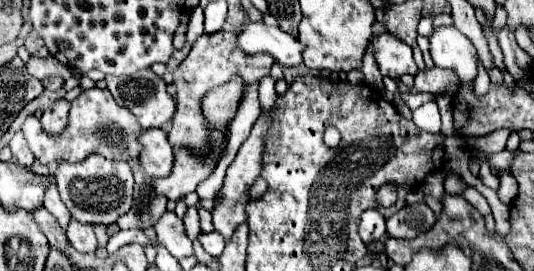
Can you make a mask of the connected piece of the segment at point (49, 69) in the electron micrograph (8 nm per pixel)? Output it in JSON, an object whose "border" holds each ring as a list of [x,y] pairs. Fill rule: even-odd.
{"border":[[[51,55],[45,57],[45,59],[37,59],[37,57],[31,57],[29,63],[27,63],[27,71],[37,77],[37,79],[47,79],[47,77],[61,77],[63,81],[69,79],[73,75],[73,71],[65,65],[61,65],[57,59],[53,59]]]}

